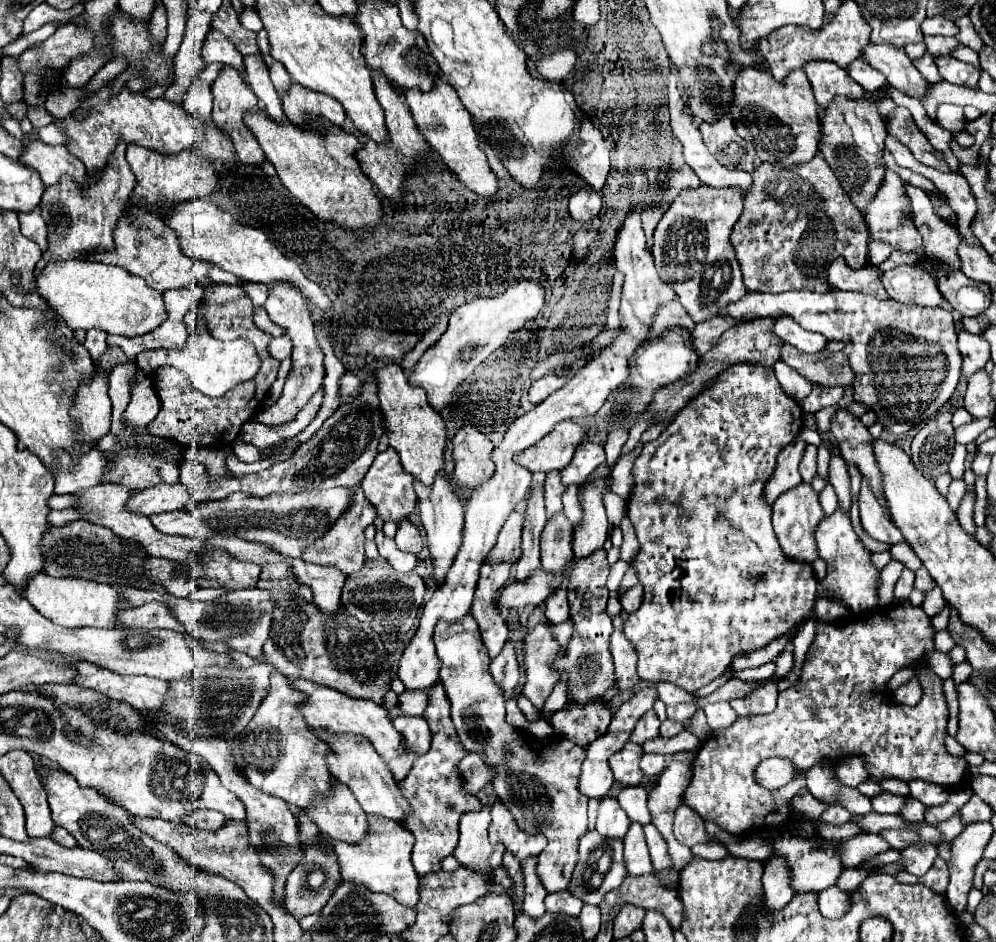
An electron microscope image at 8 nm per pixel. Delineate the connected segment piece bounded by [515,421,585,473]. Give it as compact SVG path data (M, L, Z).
M573 421L557 423L549 435L539 439L539 443L517 453L515 463L527 467L531 473L549 473L553 469L563 469L573 459L573 451L583 437L585 429L581 425Z

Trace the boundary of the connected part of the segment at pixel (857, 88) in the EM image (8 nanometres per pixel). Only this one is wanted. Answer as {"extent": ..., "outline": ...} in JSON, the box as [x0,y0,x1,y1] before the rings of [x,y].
{"extent":[803,61,863,107],"outline":[[[809,61],[803,69],[809,77],[819,107],[827,107],[827,99],[831,99],[831,95],[863,95],[863,87],[855,83],[837,63]]]}

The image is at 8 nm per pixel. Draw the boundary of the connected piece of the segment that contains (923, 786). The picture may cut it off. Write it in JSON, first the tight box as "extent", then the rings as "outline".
{"extent":[909,781,949,807],"outline":[[[911,781],[909,783],[911,789],[911,797],[921,801],[927,807],[933,805],[943,805],[949,799],[949,789],[947,787],[939,787],[935,783],[927,783],[927,781]]]}

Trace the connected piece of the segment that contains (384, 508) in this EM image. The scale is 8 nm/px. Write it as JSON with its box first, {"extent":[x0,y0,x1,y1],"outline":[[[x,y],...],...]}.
{"extent":[363,447,417,523],"outline":[[[391,447],[387,451],[379,453],[375,463],[369,467],[369,471],[363,479],[363,493],[367,495],[371,505],[377,509],[377,513],[383,521],[399,523],[401,519],[407,519],[417,505],[417,495],[413,491],[413,475],[409,475],[403,469],[397,451],[393,451]]]}

